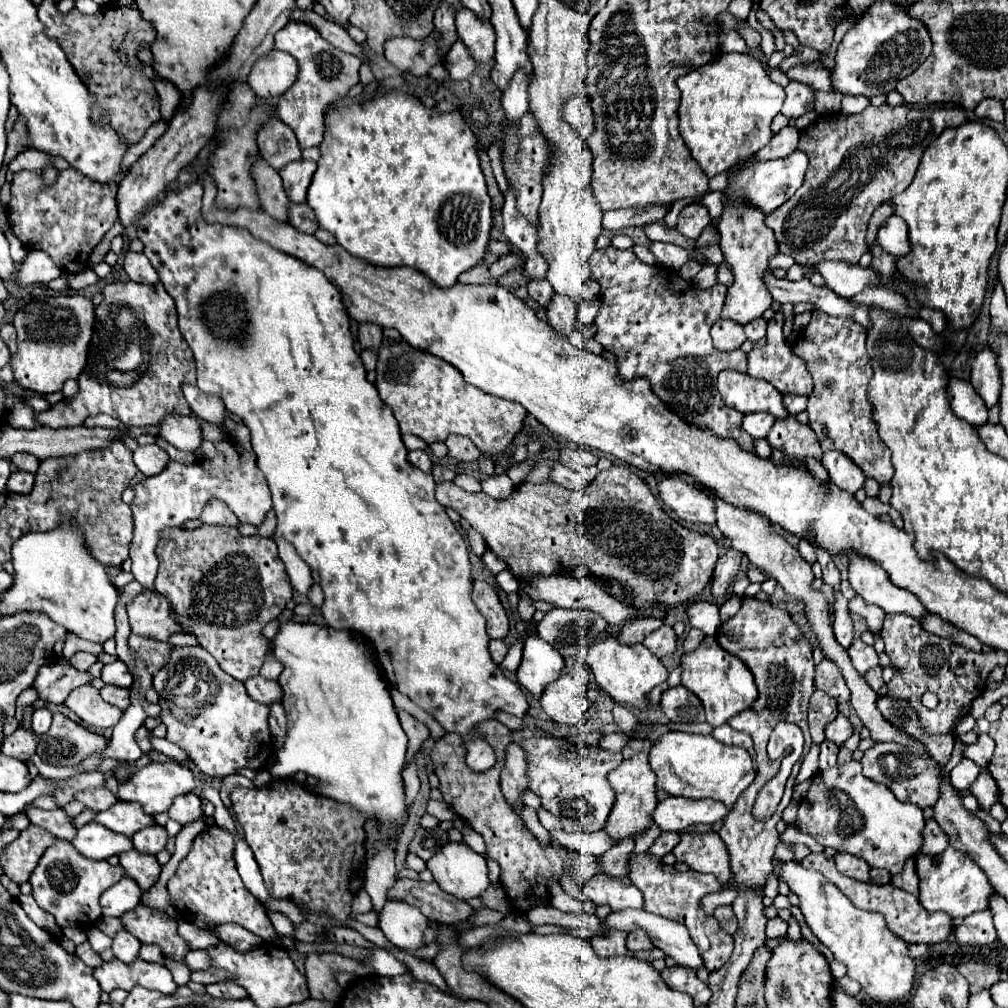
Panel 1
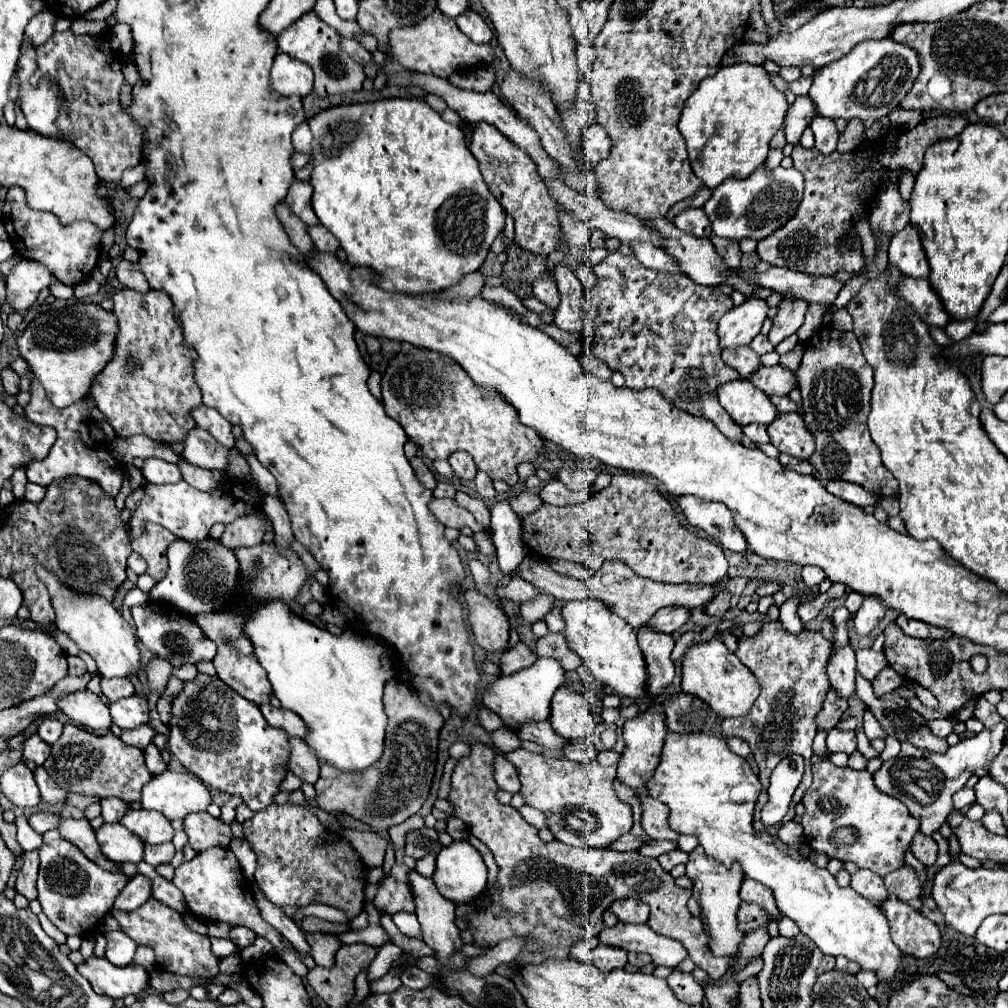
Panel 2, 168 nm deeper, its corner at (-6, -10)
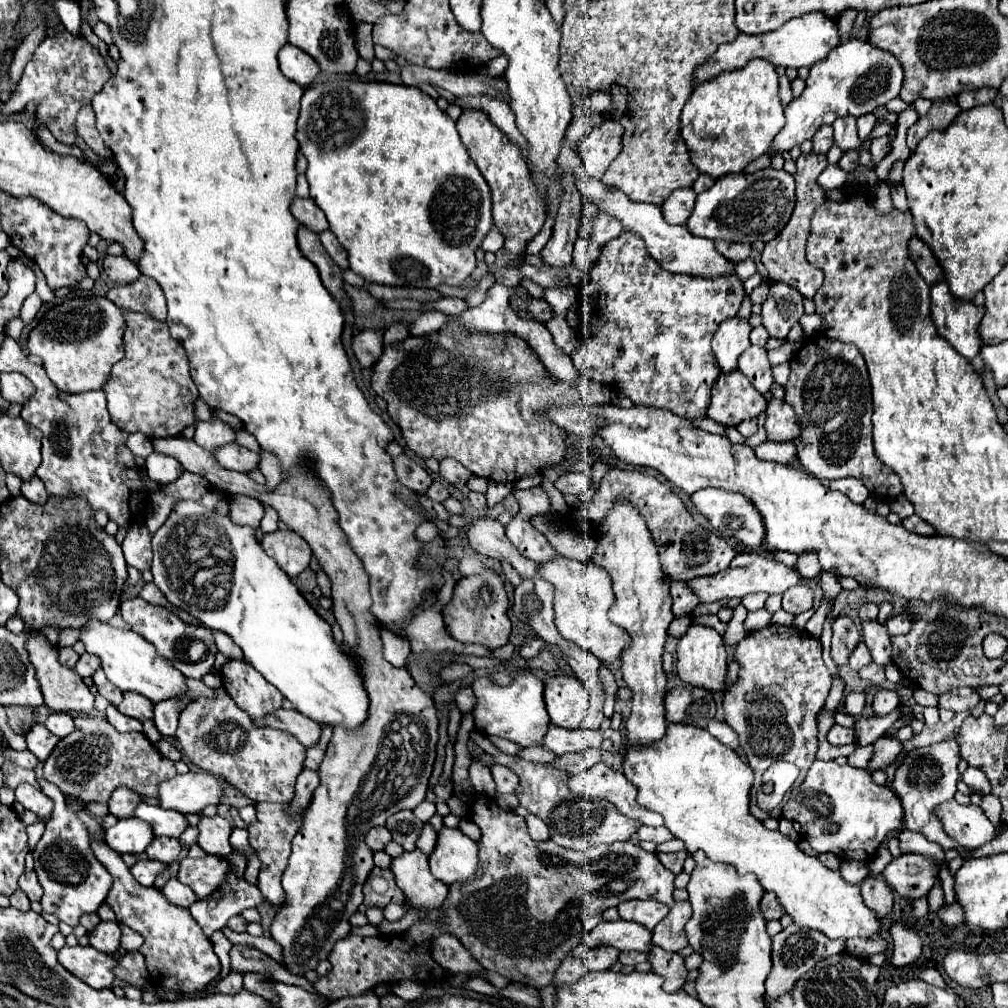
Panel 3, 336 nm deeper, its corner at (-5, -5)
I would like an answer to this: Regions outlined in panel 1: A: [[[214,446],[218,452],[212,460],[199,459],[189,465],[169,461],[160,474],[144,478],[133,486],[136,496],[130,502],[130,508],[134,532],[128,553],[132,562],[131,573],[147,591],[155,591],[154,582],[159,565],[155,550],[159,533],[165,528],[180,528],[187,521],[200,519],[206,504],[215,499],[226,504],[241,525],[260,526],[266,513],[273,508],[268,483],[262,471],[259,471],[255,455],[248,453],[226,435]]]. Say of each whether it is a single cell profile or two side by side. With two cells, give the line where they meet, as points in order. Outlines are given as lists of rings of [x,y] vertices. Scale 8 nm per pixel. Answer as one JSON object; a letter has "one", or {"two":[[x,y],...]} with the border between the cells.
{"A":"one"}

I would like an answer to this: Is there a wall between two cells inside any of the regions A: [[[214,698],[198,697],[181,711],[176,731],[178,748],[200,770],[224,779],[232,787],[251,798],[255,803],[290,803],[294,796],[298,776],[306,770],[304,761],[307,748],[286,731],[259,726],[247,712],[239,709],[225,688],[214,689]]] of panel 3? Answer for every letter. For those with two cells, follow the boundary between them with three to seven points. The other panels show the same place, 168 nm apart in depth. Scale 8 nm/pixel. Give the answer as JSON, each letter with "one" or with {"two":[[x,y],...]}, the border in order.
{"A":"one"}

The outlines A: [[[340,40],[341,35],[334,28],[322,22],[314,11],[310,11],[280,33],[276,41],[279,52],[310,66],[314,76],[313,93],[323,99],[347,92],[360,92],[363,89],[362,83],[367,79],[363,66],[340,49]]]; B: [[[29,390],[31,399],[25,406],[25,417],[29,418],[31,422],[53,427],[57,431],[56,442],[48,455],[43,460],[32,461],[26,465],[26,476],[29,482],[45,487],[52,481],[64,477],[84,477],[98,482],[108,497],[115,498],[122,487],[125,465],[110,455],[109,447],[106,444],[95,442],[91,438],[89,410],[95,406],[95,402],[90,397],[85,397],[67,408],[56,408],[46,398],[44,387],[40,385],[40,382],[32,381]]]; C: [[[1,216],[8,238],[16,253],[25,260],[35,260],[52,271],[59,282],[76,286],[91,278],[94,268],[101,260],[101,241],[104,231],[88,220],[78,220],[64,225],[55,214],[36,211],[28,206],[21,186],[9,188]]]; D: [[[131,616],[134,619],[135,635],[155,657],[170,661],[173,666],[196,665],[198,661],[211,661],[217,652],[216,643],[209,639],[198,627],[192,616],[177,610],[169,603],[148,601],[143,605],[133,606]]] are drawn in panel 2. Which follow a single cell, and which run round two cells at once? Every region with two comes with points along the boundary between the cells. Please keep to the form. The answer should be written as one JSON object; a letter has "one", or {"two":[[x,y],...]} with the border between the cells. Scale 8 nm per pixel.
{"A":"one","B":"one","C":"one","D":"one"}

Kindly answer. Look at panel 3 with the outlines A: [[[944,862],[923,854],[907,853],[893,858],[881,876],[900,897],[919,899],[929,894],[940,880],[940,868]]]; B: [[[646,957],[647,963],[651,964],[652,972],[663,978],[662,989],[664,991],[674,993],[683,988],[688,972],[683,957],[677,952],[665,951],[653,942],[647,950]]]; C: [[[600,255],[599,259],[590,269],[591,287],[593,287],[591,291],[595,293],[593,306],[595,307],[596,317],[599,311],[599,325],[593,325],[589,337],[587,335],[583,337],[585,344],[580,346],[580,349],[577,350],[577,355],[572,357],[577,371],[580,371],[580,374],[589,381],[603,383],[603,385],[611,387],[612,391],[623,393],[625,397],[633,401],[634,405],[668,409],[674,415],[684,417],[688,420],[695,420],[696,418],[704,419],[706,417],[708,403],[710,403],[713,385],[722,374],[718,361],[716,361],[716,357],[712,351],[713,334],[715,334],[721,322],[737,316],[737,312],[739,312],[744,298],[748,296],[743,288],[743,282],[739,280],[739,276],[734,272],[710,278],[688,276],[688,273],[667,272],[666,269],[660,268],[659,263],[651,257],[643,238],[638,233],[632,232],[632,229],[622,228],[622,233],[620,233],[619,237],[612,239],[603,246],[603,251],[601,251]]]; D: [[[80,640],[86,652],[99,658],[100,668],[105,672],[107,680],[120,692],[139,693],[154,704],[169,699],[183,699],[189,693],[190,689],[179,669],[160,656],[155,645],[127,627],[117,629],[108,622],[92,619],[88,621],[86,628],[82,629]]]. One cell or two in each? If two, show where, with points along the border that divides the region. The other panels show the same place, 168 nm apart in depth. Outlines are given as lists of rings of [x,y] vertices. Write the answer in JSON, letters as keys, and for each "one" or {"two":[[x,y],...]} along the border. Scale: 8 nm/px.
{"A":"one","B":"one","C":"one","D":"one"}

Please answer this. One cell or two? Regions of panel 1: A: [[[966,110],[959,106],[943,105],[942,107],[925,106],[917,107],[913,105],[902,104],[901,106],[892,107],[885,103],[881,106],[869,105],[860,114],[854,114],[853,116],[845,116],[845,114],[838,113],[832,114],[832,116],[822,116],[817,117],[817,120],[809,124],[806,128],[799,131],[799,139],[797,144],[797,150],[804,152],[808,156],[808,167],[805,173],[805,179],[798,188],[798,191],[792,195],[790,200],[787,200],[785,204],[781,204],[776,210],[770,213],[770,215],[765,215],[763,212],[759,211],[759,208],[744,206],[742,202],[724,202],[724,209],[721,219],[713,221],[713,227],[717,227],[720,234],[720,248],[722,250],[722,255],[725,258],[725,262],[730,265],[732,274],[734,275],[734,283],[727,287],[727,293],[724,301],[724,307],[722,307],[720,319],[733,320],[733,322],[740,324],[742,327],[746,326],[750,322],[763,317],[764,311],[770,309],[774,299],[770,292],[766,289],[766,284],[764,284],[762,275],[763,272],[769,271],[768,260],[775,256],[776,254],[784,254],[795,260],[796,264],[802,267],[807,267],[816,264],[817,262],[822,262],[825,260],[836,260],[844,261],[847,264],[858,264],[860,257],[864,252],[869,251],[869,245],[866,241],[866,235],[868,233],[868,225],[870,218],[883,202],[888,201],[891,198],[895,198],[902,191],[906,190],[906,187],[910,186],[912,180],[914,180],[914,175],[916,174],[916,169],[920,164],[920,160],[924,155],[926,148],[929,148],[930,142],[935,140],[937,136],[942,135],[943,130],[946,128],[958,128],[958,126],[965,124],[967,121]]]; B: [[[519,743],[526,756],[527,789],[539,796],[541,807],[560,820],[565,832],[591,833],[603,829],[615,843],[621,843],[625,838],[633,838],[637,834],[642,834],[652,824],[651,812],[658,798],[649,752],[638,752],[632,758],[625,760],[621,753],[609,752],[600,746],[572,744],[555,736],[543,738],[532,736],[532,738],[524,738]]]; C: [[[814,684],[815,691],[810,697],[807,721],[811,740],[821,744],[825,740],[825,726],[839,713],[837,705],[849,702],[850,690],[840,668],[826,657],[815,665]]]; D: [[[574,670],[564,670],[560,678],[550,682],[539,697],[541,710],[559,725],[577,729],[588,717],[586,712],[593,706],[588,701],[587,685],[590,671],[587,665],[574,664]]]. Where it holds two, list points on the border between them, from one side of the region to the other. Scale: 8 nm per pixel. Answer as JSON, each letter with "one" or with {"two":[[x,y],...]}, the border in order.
{"A":{"two":[[766,215],[764,223],[773,232],[779,253]]},"B":{"two":[[623,759],[606,776],[607,782],[615,792],[615,798],[603,828]]},"C":{"two":[[815,689],[821,689],[827,693],[837,704]]},"D":"one"}

